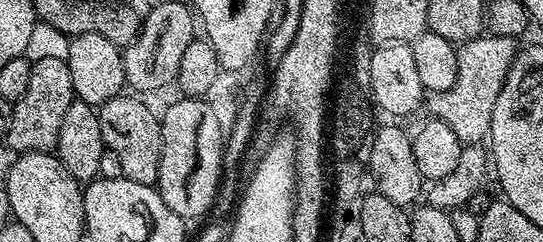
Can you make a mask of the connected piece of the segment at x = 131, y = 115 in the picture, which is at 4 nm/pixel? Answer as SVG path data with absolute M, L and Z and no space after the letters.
M121 95L111 97L106 104L99 106L98 127L102 127L102 139L107 152L118 155L118 164L122 167L122 177L134 183L155 186L160 179L160 156L162 155L162 131L160 130L161 118L152 114L152 109L144 101L139 101L139 96Z

